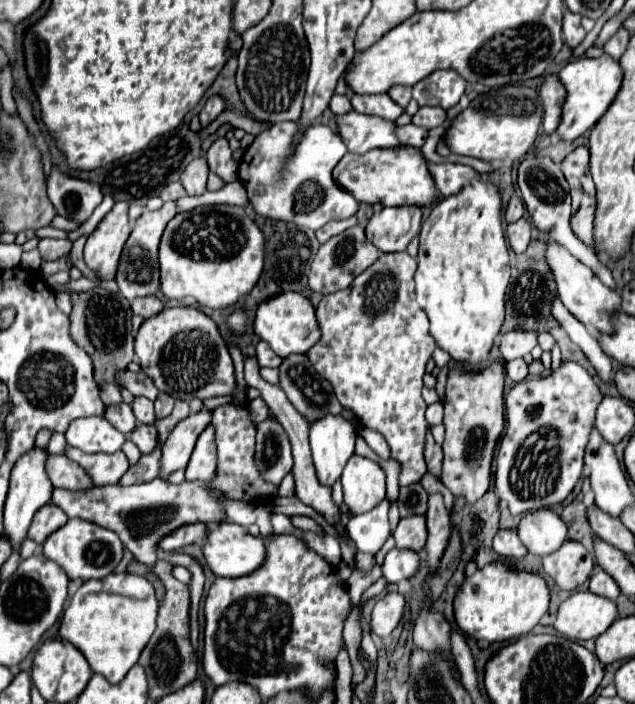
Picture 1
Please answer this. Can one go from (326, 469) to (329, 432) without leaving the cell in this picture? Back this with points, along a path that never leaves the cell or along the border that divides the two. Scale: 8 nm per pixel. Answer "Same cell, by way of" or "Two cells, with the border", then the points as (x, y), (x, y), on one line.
Same cell, by way of (330, 451)

